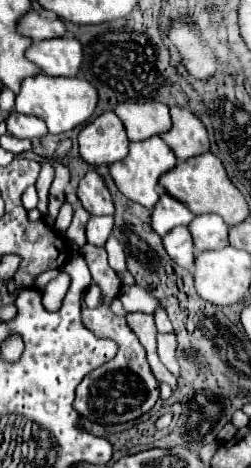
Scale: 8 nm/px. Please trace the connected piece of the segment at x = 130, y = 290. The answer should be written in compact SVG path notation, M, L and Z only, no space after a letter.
M131 285L131 287L121 287L121 295L119 299L123 301L123 307L127 313L131 311L141 311L141 313L149 313L153 315L159 307L159 301L149 295L149 291L145 291L143 287Z

